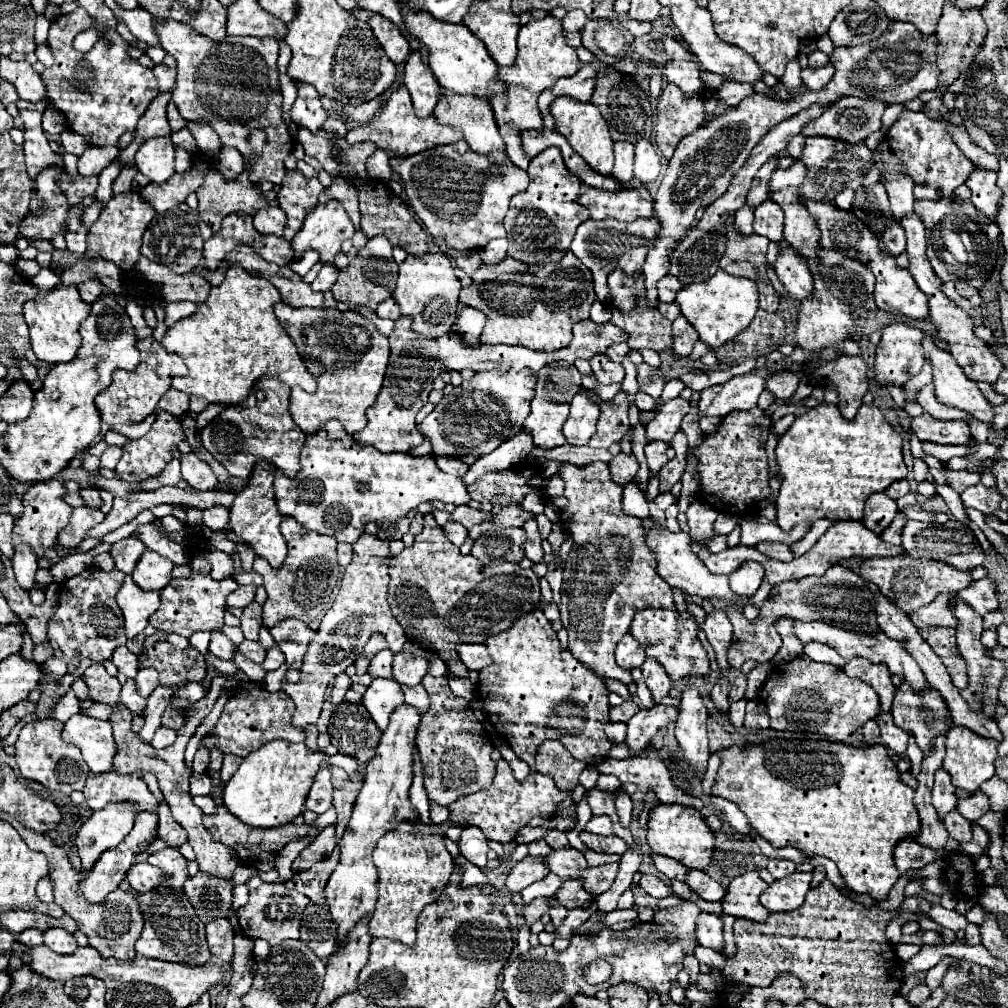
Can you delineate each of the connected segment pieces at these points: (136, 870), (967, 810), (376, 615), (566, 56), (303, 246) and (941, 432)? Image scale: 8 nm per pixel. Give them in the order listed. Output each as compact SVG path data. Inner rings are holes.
M140 862L140 864L134 864L128 872L126 872L126 880L130 882L132 890L136 892L144 892L144 890L152 890L154 886L160 884L160 868L156 866L150 866L148 862Z
M976 792L976 794L960 800L960 802L958 802L958 810L960 810L960 814L962 814L966 820L974 822L974 820L982 818L986 812L990 812L990 800L988 800L986 794Z
M362 534L358 542L352 546L352 562L346 566L340 592L326 612L326 616L320 622L320 628L316 632L316 638L310 642L310 648L304 656L304 666L300 668L302 678L298 684L282 684L282 690L296 702L296 712L292 716L292 726L306 728L308 724L316 724L326 686L334 680L336 674L344 672L350 664L354 664L360 650L366 646L368 638L374 632L380 632L386 636L388 646L394 652L402 650L402 644L406 642L404 628L400 622L392 616L390 604L386 600L388 592L388 570L390 570L390 548L388 540L380 540L374 534Z
M548 14L542 20L530 20L528 24L524 24L518 32L518 58L514 62L514 66L510 68L500 68L500 76L504 78L504 82L508 82L508 94L496 96L492 98L492 110L500 128L500 134L506 142L506 154L510 156L510 160L526 170L530 160L526 158L520 140L518 140L518 132L520 130L530 130L530 128L542 128L542 118L540 118L540 110L538 110L538 96L542 90L552 88L554 82L562 76L572 76L576 74L580 68L580 60L576 56L576 50L572 46L566 44L564 40L564 30L562 30L562 22L558 18L554 18L552 14Z
M338 202L316 204L314 214L308 214L300 234L292 240L292 248L296 250L294 260L300 260L306 250L316 250L322 264L334 264L342 242L350 240L354 232L346 210Z
M928 414L914 418L910 428L920 440L930 440L938 444L968 444L972 440L970 428L964 420L934 420Z

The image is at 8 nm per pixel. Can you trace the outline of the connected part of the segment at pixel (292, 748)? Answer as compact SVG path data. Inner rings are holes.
M284 740L264 744L246 756L236 774L226 782L222 794L226 810L252 828L276 828L292 822L304 810L306 792L310 790L312 778L324 758L324 752L312 752L306 744L292 744Z

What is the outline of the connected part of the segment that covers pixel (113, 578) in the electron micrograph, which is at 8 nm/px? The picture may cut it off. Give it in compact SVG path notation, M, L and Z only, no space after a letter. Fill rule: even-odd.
M120 570L112 572L82 572L66 582L62 590L62 598L58 602L56 614L48 620L48 638L54 642L60 652L70 658L70 660L82 660L82 658L94 658L96 662L102 662L112 656L114 648L126 644L126 634L124 634L124 622L120 608L116 606L116 594L124 582L126 574ZM104 612L104 614L102 614Z

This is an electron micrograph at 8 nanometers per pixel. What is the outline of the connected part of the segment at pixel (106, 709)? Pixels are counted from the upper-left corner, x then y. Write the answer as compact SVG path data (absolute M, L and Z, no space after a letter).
M96 704L96 706L90 706L88 710L82 710L82 712L86 712L86 714L92 714L94 718L104 718L104 720L108 720L110 718L110 714L112 714L112 706L108 706L108 704Z

